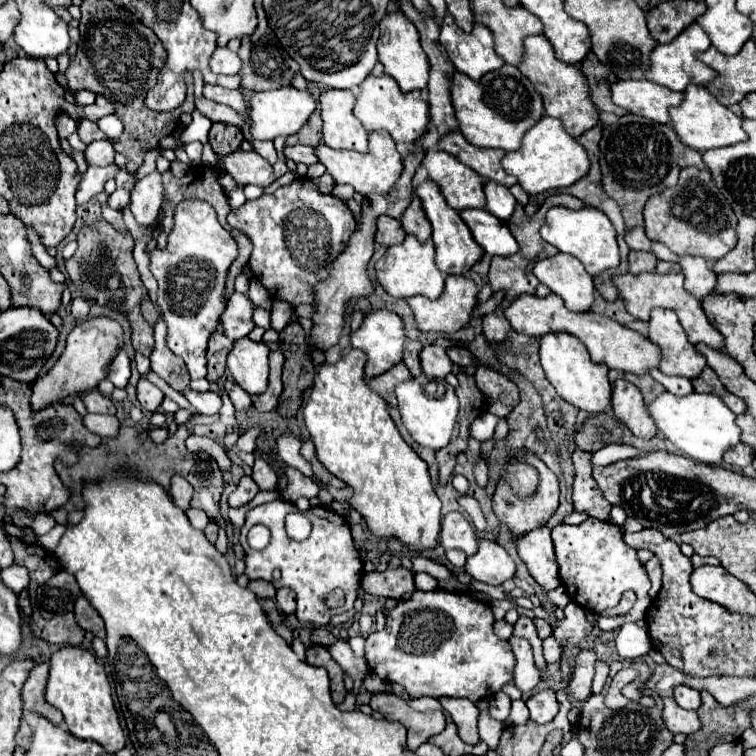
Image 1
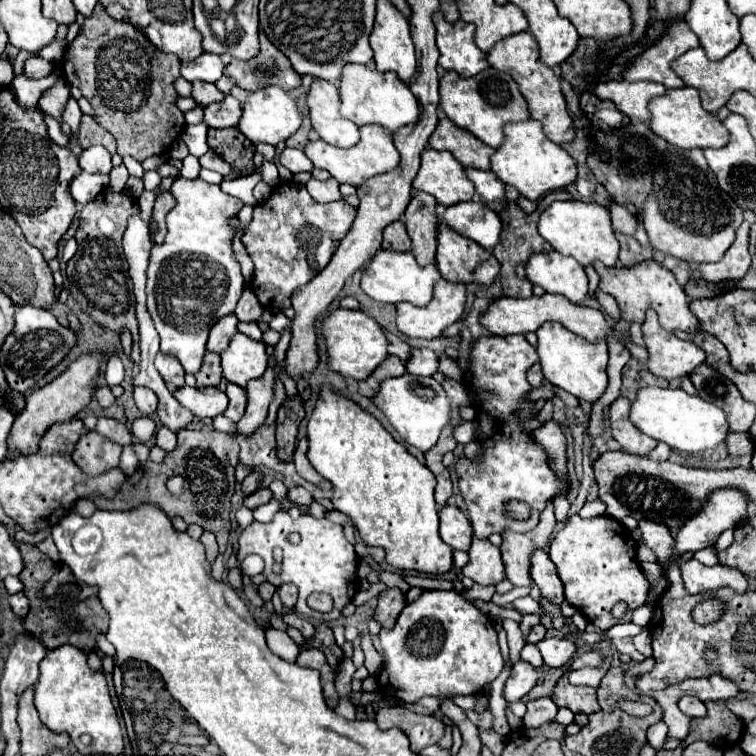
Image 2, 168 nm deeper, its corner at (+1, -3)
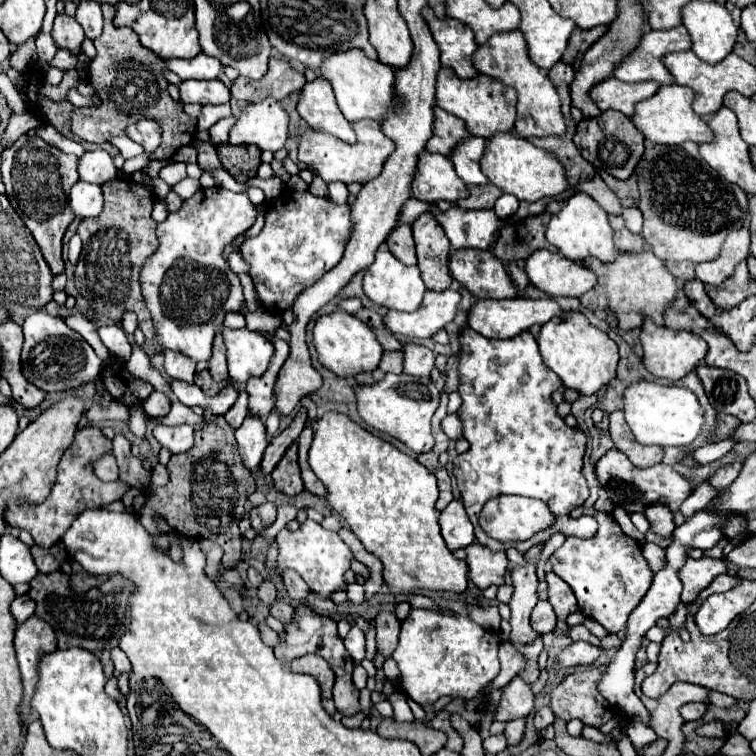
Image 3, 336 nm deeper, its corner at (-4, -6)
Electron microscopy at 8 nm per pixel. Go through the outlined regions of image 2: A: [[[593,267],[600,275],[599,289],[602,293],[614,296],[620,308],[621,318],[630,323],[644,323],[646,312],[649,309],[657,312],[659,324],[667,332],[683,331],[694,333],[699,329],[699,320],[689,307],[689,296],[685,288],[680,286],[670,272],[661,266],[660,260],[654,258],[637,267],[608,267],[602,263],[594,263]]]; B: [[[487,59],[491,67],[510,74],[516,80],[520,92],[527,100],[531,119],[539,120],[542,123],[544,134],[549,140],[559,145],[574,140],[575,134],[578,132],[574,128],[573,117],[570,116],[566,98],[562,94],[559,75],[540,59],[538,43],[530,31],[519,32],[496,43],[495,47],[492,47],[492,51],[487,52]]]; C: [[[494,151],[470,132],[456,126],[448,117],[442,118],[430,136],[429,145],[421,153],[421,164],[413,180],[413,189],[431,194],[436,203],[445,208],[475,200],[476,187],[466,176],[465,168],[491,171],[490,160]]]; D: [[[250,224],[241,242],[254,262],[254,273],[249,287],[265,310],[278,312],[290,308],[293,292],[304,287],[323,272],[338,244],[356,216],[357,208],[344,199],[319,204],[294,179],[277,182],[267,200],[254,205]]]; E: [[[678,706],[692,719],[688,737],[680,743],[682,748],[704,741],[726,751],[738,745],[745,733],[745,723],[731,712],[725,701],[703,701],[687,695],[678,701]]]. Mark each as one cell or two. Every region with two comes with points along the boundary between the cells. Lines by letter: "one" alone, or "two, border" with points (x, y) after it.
A: one
B: one
C: two, border (428, 146), (434, 149), (446, 150), (464, 168)
D: one
E: two, border (705, 701), (706, 713), (702, 716), (691, 718)

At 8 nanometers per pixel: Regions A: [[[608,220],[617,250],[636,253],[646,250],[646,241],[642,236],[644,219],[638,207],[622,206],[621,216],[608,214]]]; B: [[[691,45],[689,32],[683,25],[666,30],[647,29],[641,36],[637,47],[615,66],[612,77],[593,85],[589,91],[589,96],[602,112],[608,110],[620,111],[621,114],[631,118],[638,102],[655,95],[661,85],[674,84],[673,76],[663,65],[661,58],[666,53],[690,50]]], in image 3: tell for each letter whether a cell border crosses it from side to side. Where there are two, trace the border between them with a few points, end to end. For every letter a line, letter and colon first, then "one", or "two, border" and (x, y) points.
A: two, border (619, 216), (631, 231), (641, 234)
B: two, border (612, 77), (614, 76), (629, 82), (653, 80), (660, 85)

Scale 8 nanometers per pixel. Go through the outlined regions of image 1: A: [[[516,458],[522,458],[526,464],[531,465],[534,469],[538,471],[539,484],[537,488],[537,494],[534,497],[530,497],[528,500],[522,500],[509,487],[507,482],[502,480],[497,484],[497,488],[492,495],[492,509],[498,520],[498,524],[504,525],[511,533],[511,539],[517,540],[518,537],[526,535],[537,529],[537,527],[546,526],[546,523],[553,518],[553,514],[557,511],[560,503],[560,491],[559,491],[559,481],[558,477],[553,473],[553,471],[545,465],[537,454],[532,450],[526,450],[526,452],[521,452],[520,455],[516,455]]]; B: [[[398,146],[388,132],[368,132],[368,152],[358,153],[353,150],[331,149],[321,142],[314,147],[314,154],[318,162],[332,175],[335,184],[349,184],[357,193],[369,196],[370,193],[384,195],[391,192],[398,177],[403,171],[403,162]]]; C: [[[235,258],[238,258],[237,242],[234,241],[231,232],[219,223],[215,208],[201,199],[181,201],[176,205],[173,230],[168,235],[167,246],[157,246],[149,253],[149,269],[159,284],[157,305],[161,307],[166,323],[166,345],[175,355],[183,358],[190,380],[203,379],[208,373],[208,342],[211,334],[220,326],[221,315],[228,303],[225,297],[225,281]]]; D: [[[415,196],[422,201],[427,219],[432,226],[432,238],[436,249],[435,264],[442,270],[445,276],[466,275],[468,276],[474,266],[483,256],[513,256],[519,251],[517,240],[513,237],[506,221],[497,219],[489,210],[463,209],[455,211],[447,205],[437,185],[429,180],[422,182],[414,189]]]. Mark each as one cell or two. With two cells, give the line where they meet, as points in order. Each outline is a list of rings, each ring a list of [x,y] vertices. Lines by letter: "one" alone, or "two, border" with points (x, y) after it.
A: one
B: one
C: one
D: two, border (459, 212), (460, 219), (469, 229), (472, 237), (485, 254)

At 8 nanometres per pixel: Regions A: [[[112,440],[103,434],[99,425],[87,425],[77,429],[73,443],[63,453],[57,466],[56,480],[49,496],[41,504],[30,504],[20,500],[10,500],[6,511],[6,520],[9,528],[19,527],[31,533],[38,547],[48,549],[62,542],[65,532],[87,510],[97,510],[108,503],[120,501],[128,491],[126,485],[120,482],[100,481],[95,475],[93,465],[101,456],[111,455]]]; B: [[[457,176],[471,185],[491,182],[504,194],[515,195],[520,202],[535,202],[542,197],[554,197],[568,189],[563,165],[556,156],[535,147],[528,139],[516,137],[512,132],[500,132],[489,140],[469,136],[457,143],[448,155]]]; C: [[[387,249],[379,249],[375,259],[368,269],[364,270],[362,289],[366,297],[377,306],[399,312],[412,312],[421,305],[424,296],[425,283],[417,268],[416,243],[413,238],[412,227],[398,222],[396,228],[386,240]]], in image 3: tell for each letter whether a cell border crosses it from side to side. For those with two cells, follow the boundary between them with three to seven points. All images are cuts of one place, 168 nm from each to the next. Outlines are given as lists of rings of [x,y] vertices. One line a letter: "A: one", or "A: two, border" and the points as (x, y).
A: one
B: two, border (486, 140), (480, 155), (479, 168), (488, 181)
C: two, border (390, 250), (403, 263), (415, 266)

